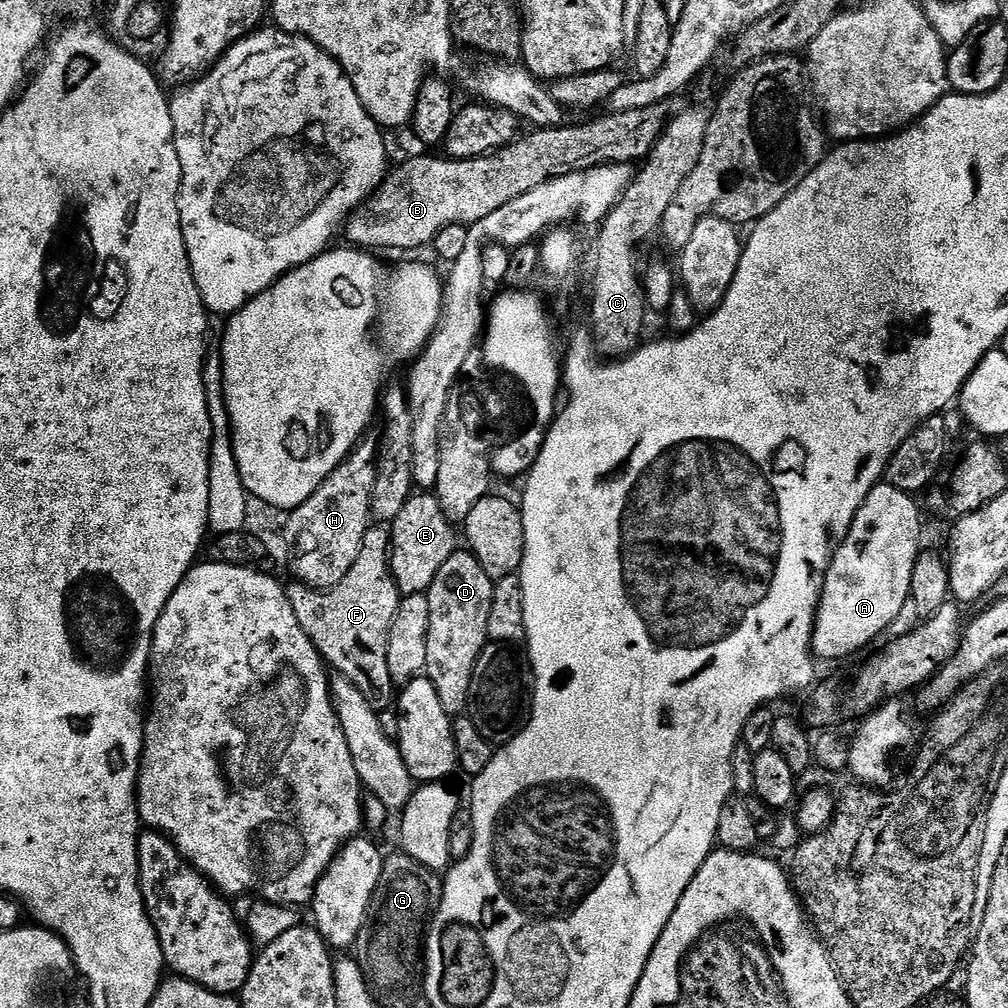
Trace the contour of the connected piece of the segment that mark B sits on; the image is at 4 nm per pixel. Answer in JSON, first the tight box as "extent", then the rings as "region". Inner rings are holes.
{"extent":[342,103,670,250],"region":[[[667,103],[655,104],[654,106],[646,106],[642,110],[622,110],[621,112],[609,111],[608,116],[600,116],[597,120],[588,120],[585,124],[563,124],[556,128],[538,128],[534,133],[526,135],[524,138],[519,137],[517,140],[508,144],[506,147],[500,149],[498,153],[488,153],[487,156],[479,156],[478,159],[460,159],[453,160],[446,156],[442,158],[434,158],[432,156],[416,156],[413,160],[405,162],[401,168],[393,167],[385,176],[384,181],[380,183],[380,187],[377,188],[375,194],[368,200],[367,204],[356,209],[351,216],[348,217],[346,223],[342,228],[342,236],[345,236],[349,240],[349,245],[355,246],[360,250],[376,250],[372,248],[420,248],[423,246],[431,245],[434,237],[437,236],[438,231],[445,229],[448,225],[462,225],[468,227],[480,220],[483,220],[492,211],[498,210],[501,206],[506,206],[506,203],[510,202],[513,198],[518,198],[521,194],[526,194],[528,190],[534,189],[536,186],[540,186],[542,182],[553,180],[556,177],[564,177],[566,174],[581,172],[582,170],[592,169],[596,165],[604,164],[627,164],[635,163],[645,159],[652,148],[655,146],[655,142],[661,135],[665,125],[670,119],[670,111],[668,112],[669,105]]]}

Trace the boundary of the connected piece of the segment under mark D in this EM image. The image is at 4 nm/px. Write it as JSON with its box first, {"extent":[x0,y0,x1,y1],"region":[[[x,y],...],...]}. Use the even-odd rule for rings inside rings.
{"extent":[426,550,494,718],"region":[[[457,550],[450,558],[446,558],[446,566],[438,570],[434,582],[426,593],[430,602],[430,630],[426,638],[426,675],[438,690],[438,698],[442,698],[442,706],[453,718],[459,717],[469,707],[476,663],[483,654],[484,647],[490,643],[488,623],[493,587],[494,581],[487,576],[478,558],[468,550]]]}

